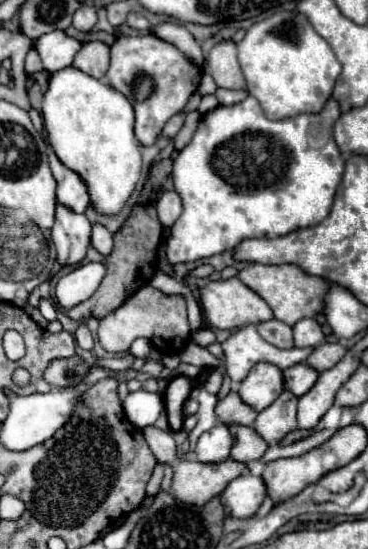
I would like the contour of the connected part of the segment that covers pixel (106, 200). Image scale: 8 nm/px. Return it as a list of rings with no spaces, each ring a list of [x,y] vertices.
[[[75,67],[61,69],[49,79],[49,89],[43,97],[43,123],[55,155],[61,159],[61,163],[65,163],[65,167],[81,175],[85,181],[93,209],[109,217],[119,215],[141,177],[141,143],[133,133],[133,107],[125,95]]]

